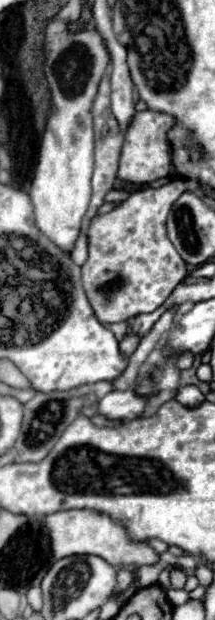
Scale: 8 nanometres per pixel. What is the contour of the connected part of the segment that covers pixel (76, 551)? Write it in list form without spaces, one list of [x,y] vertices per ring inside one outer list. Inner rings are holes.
[[[73,509],[73,511],[57,511],[51,515],[45,515],[43,525],[47,527],[49,535],[51,535],[51,551],[55,559],[63,559],[69,555],[97,555],[101,559],[105,559],[111,565],[155,565],[159,561],[159,555],[147,545],[147,541],[141,543],[133,543],[123,525],[111,521],[107,515],[97,513],[97,511],[89,511],[89,509]]]

